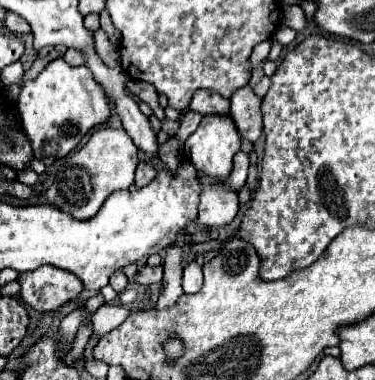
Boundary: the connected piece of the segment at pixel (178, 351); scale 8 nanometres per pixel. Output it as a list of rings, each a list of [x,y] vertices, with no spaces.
[[[169,338],[167,344],[163,344],[165,348],[165,356],[167,356],[167,362],[177,362],[179,356],[183,354],[183,342],[179,338]]]

